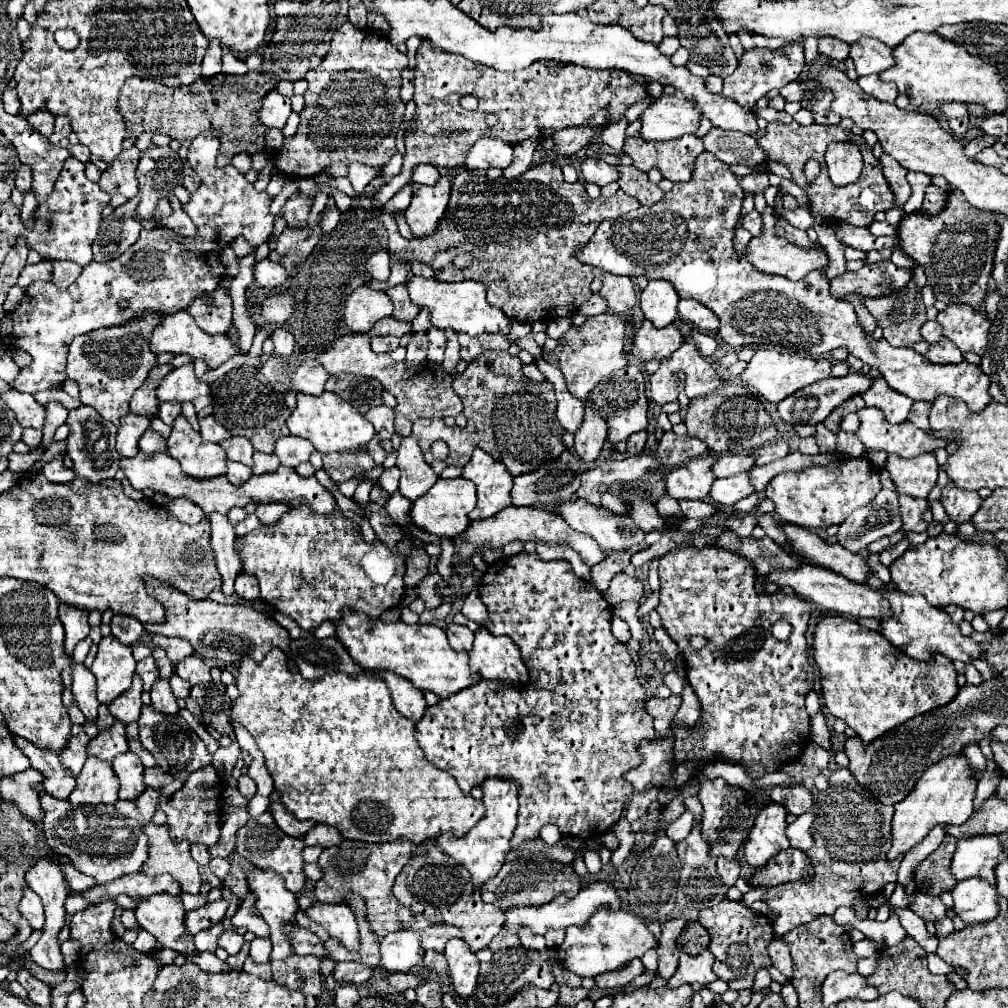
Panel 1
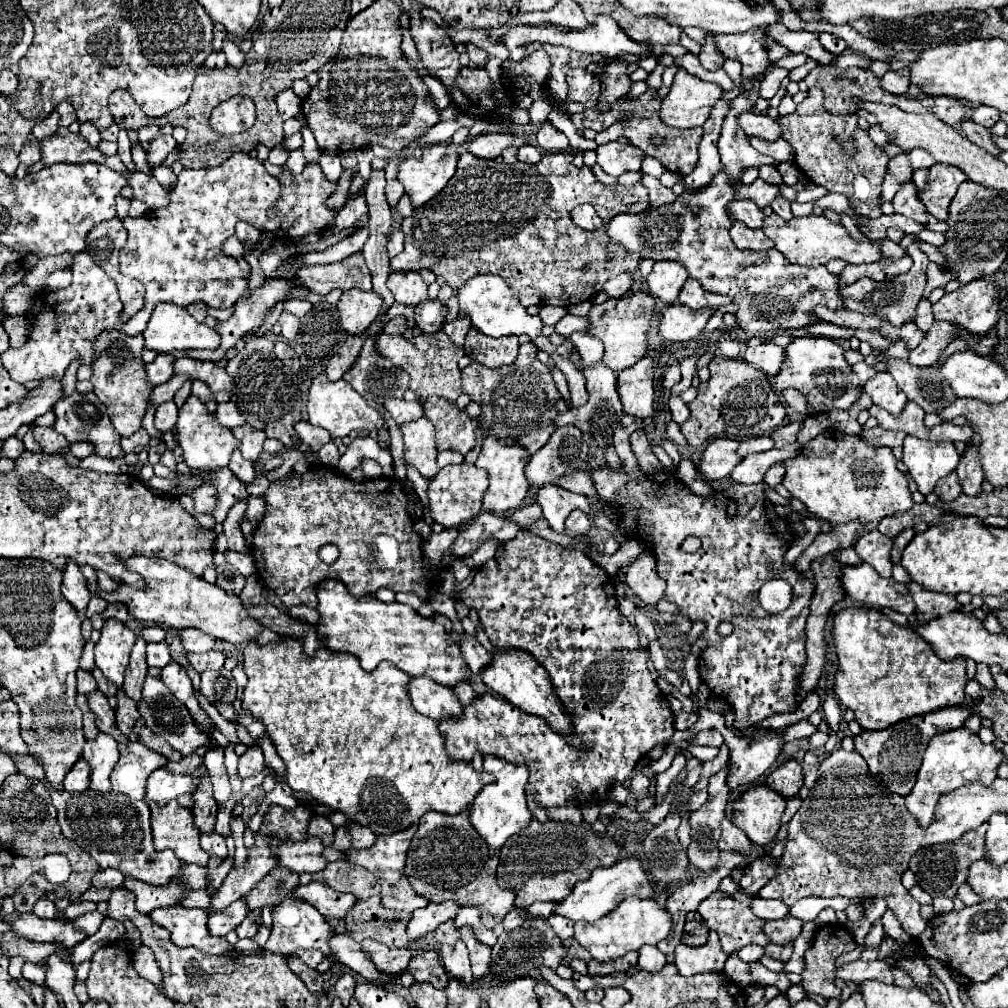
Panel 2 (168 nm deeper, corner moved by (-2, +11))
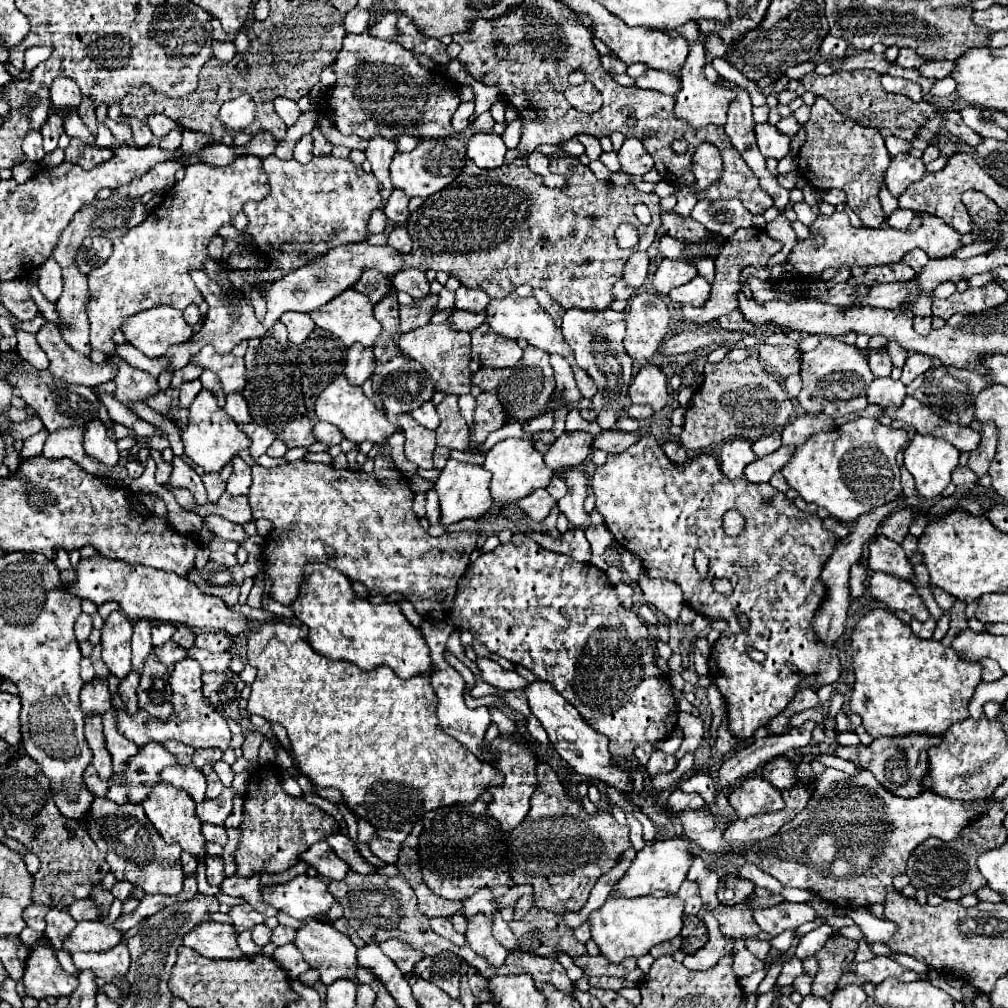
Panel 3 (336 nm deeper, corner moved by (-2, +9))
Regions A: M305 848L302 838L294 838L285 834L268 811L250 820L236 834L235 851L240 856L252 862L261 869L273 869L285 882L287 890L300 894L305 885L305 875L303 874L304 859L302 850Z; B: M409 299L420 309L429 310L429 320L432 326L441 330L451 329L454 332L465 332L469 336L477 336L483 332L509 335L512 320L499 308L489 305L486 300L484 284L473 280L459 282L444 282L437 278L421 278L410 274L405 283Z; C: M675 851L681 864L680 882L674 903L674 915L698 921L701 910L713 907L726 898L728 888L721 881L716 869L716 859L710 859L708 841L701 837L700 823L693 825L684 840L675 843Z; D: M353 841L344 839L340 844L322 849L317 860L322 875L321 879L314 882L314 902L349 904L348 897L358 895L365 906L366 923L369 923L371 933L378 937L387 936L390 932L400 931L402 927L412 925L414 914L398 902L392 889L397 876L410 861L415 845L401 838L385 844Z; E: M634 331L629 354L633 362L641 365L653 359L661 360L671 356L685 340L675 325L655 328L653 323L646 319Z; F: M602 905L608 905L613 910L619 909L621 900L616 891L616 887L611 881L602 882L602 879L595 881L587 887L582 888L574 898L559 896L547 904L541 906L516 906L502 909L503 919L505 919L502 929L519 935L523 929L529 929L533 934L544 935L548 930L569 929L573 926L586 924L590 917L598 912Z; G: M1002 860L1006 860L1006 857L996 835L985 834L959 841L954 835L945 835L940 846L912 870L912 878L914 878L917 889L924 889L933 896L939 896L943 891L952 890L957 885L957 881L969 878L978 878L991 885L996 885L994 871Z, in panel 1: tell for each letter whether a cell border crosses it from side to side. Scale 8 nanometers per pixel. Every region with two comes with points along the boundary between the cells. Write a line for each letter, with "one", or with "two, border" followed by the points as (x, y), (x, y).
A: one
B: one
C: one
D: one
E: one
F: one
G: two, border (958, 841), (955, 844), (949, 865), (949, 874), (956, 881)

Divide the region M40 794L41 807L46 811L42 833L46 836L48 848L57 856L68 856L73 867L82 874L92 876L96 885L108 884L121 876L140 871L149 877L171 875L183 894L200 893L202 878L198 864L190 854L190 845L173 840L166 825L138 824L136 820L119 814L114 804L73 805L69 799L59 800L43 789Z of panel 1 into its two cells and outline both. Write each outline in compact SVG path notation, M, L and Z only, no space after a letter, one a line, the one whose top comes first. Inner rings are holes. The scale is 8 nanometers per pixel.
M43 789L40 794L41 807L46 811L42 833L46 836L48 848L57 856L68 856L73 867L92 876L96 885L108 884L121 876L140 871L148 857L149 845L148 837L142 832L143 825L119 814L114 804L73 805L69 799L59 800Z
M144 824L142 832L148 837L149 845L148 857L143 862L140 872L149 877L171 875L183 894L199 894L202 878L199 875L198 864L190 854L190 845L173 840L166 825Z

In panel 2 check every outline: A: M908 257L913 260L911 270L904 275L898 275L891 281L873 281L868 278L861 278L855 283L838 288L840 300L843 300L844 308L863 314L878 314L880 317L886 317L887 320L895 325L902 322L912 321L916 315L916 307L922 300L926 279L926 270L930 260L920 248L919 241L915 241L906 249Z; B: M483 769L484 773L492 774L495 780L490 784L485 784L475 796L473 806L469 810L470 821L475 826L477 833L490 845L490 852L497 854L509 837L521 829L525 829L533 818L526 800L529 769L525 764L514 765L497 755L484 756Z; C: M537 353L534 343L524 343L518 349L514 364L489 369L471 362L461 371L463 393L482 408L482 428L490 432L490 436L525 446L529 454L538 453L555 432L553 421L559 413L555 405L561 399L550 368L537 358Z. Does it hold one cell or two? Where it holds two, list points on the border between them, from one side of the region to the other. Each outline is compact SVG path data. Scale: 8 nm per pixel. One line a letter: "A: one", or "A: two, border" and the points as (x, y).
A: one
B: one
C: one

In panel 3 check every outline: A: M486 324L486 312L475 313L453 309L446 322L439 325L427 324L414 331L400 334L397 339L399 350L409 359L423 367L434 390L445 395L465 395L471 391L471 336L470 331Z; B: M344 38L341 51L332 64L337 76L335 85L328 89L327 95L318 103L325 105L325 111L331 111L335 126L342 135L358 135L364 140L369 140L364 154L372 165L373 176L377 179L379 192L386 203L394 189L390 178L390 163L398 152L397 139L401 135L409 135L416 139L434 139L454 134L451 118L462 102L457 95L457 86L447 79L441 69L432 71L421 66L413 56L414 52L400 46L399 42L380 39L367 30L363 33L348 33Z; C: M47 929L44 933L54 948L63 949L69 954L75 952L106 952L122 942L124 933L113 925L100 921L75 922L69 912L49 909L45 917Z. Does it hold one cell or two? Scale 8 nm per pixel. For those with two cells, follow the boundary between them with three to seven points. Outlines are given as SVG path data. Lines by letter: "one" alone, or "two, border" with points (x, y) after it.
A: two, border (446, 322), (451, 328), (469, 332)
B: two, border (370, 140), (374, 135), (381, 135), (385, 138), (396, 140)
C: two, border (77, 922), (62, 939), (62, 948)

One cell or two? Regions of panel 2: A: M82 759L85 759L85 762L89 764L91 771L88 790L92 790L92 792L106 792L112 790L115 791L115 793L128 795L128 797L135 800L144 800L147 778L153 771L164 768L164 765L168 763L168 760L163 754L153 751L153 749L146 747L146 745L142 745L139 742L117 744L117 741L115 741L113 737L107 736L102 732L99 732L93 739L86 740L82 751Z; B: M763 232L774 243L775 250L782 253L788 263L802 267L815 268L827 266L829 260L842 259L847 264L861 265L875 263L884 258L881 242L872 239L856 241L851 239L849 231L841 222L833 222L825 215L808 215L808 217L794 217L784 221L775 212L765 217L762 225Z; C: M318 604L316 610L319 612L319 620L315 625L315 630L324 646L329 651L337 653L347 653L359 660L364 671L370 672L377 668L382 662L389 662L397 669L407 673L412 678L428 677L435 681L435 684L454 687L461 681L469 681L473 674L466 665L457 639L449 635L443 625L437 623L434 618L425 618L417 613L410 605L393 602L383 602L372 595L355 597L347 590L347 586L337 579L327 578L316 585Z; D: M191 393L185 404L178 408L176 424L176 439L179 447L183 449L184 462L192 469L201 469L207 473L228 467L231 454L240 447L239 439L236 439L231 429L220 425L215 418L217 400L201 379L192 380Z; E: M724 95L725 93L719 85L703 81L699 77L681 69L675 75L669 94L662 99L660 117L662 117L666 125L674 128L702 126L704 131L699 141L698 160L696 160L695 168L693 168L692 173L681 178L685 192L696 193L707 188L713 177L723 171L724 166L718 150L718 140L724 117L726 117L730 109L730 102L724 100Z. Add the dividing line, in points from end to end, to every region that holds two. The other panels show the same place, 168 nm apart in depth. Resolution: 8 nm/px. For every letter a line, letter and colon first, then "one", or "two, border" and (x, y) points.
A: two, border (118, 744), (118, 759), (109, 776), (112, 789)
B: one
C: one
D: two, border (192, 394), (197, 395), (213, 413)
E: two, border (722, 97), (713, 105), (703, 125)

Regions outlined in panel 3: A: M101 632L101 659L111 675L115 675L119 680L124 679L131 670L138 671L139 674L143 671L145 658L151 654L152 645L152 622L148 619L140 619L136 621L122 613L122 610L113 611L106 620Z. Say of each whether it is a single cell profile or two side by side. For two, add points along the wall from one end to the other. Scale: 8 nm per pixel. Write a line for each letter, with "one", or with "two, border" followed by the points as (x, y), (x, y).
A: two, border (133, 621), (130, 639), (132, 669)

